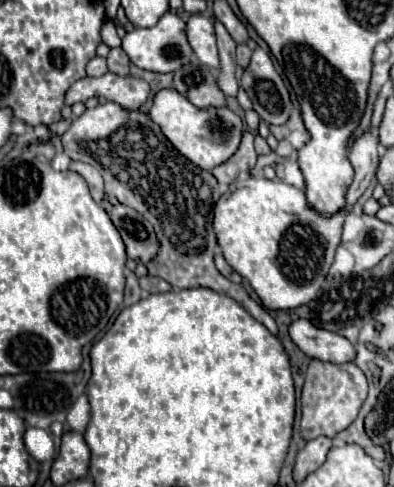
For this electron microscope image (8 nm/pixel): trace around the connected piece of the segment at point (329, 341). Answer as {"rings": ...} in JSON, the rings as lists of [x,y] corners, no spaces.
{"rings":[[[298,318],[288,326],[288,334],[292,342],[310,358],[326,360],[326,362],[352,362],[356,350],[354,346],[342,338],[340,334],[320,330],[312,326],[306,318]]]}

